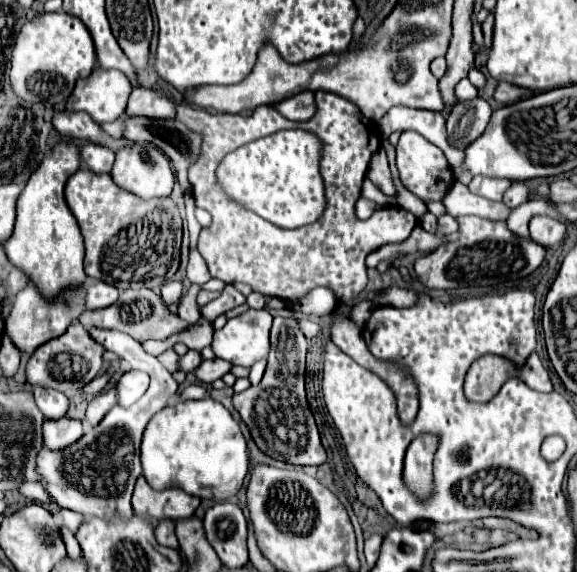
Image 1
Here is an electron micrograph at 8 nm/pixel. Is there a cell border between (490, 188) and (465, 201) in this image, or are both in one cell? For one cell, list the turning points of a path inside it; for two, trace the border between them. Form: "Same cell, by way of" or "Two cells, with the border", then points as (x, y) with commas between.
Two cells, with the border (468, 186), (468, 189), (472, 193), (475, 193), (476, 195), (481, 195), (482, 197), (486, 197), (486, 199), (491, 199), (492, 201), (503, 202)

